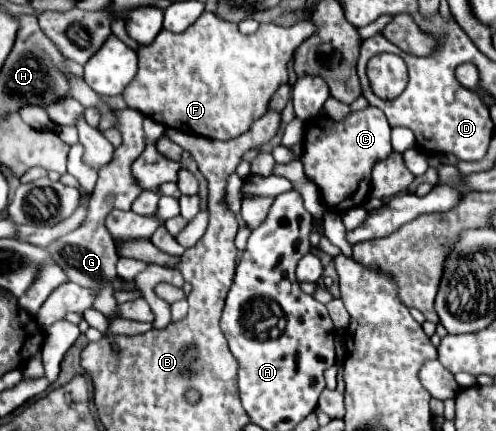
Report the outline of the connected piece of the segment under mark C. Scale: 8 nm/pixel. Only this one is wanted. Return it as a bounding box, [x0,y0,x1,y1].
[300,106,392,214]

